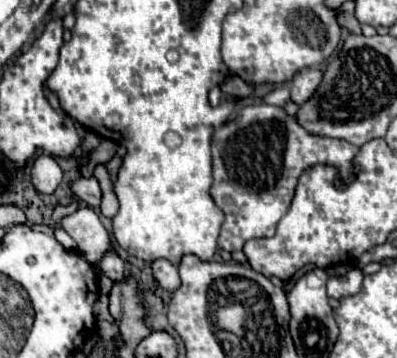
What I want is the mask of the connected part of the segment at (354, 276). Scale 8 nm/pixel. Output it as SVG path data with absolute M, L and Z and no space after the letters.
M347 271L345 275L339 275L339 277L329 277L327 281L327 293L329 297L333 299L341 299L341 297L349 297L353 293L359 293L361 289L361 281L363 281L363 273L361 271Z

